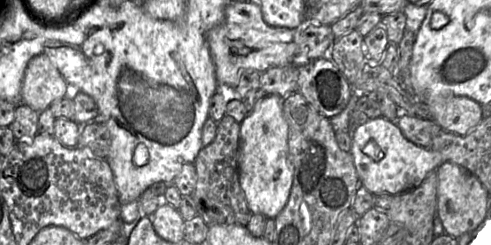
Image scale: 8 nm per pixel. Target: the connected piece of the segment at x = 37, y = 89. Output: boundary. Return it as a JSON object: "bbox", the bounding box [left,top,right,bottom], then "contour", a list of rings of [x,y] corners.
{"bbox":[22,54,73,113],"contour":[[[45,54],[33,57],[24,72],[22,103],[40,113],[63,97],[73,100],[73,93],[50,58]]]}

